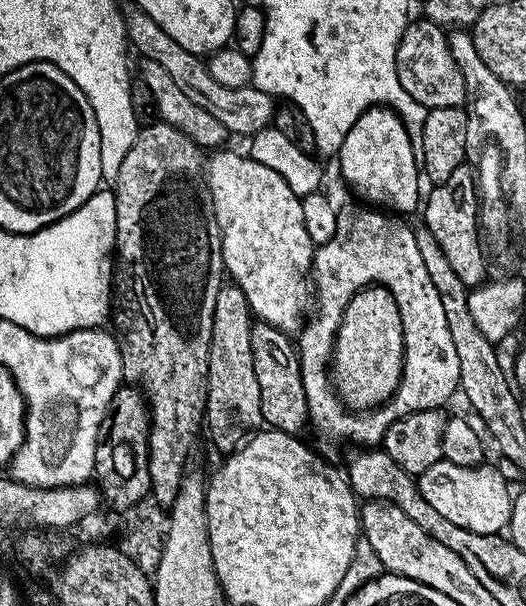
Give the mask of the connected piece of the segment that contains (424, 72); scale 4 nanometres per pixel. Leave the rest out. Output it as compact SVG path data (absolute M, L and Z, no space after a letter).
M420 18L408 25L397 43L397 73L399 86L411 94L416 103L427 109L460 108L465 103L465 83L455 58L451 58L449 40L442 25L428 18Z

